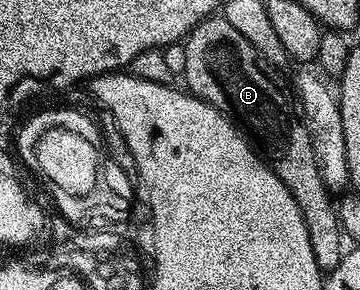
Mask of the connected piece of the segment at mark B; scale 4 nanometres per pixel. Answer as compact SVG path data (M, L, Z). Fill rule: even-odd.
M221 16L205 18L195 30L191 30L184 39L185 65L181 77L186 80L185 89L204 100L212 108L216 108L223 116L229 118L241 130L244 137L249 140L250 147L258 153L259 158L270 167L280 180L292 192L300 212L304 216L304 224L308 224L308 236L312 240L312 254L316 256L316 264L323 272L329 272L340 264L344 253L344 233L341 220L338 218L338 207L329 188L320 176L317 167L316 153L312 150L312 140L303 122L299 103L296 101L295 91L291 83L281 78L279 71L228 20Z

